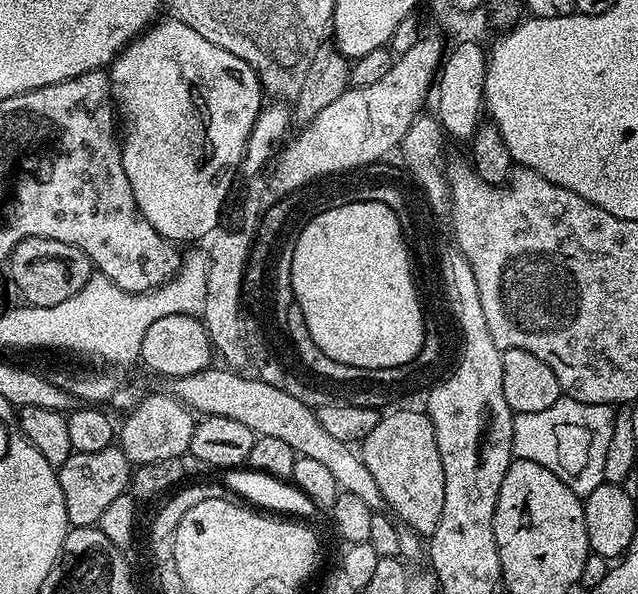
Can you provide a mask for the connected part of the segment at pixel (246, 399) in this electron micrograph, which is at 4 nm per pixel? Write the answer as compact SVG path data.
M210 365L196 375L168 379L166 391L193 413L230 417L230 421L242 421L242 425L246 425L246 429L258 437L279 437L286 441L286 445L290 445L290 449L296 451L297 456L305 455L326 465L341 491L349 491L354 493L354 497L366 501L372 512L384 513L389 510L388 502L382 497L382 489L378 489L378 481L374 481L364 460L349 444L338 441L338 437L330 437L330 433L322 429L313 408L284 392L282 388L275 388L259 377L247 379L246 375L220 365Z

